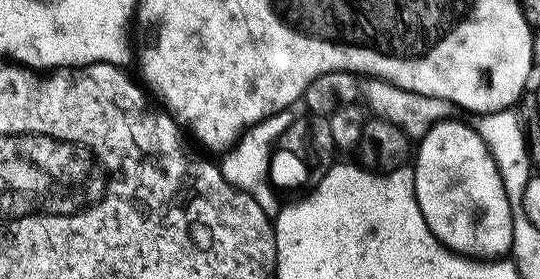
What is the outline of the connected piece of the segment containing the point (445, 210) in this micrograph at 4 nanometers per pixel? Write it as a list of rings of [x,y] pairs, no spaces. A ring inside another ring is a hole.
[[[455,121],[439,123],[424,138],[418,139],[417,153],[413,158],[417,204],[421,208],[421,216],[425,216],[425,224],[429,224],[433,236],[442,246],[472,260],[499,260],[510,255],[513,244],[509,196],[505,196],[501,172],[485,140],[481,140],[474,125],[465,126]]]

